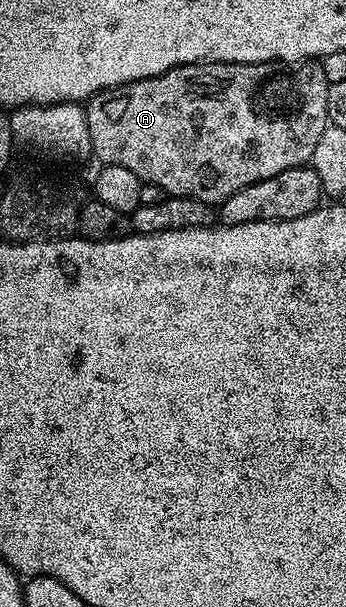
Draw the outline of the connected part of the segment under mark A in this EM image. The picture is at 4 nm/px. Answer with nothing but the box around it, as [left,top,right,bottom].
[84,59,330,206]

